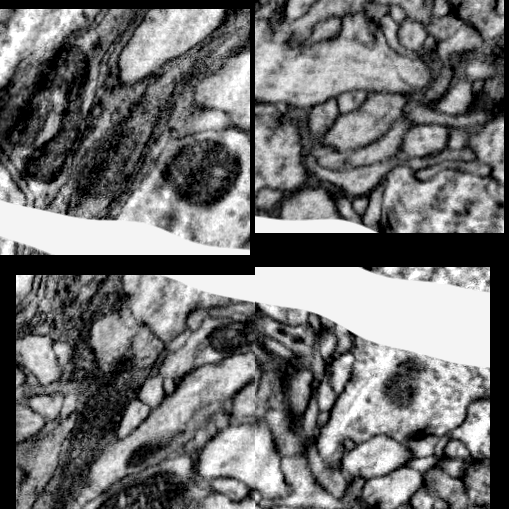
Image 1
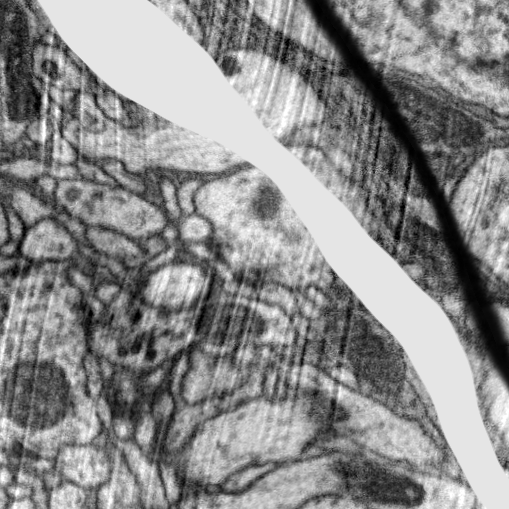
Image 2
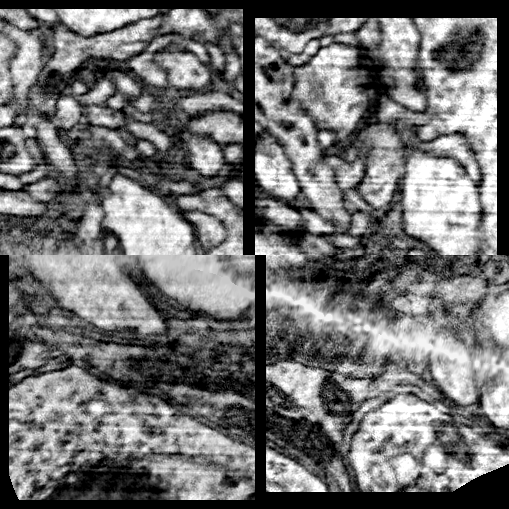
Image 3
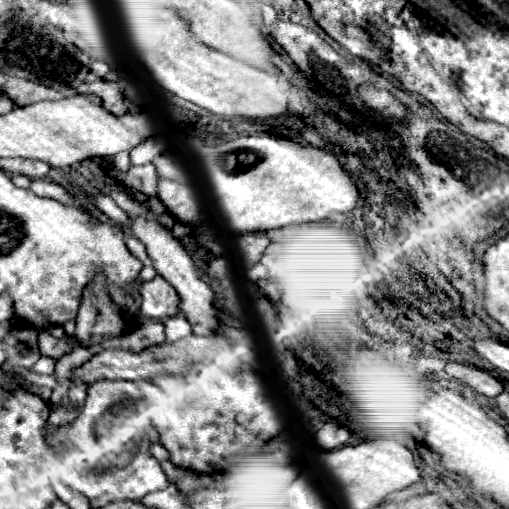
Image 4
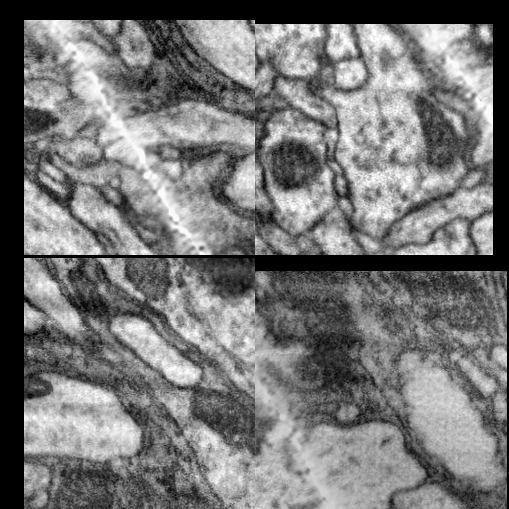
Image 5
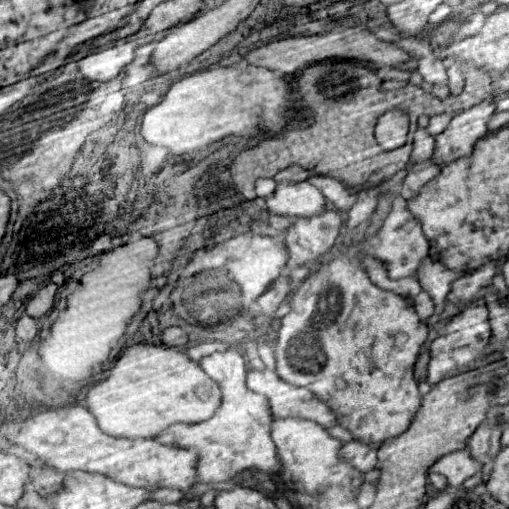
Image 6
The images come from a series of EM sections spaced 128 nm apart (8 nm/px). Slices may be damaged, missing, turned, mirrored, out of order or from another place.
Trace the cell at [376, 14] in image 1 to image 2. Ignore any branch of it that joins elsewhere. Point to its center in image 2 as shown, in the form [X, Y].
[60, 98]

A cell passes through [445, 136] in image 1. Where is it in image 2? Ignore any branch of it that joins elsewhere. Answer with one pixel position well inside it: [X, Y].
[43, 241]

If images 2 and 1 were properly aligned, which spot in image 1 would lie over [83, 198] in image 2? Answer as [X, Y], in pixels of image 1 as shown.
[378, 110]

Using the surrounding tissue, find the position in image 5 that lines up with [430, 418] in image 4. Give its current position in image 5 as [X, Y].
[427, 416]

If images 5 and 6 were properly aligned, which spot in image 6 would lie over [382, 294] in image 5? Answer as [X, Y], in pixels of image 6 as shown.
[142, 221]

